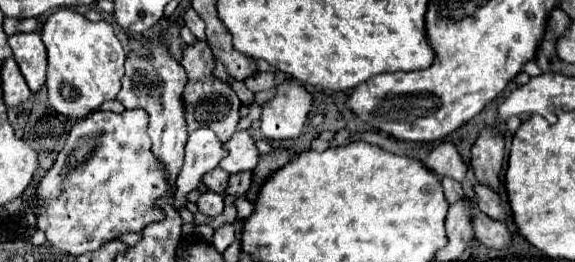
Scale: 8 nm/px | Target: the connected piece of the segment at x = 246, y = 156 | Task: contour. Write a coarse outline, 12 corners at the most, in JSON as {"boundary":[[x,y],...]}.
{"boundary":[[248,132],[226,144],[220,168],[228,174],[252,170],[258,150]]}

